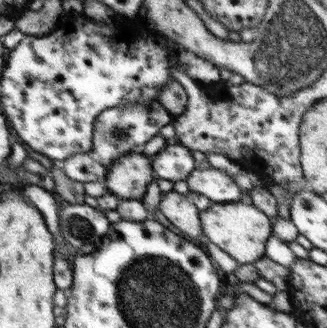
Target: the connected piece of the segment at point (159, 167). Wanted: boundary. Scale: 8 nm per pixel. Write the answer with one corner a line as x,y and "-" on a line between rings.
167,144
160,152
152,156
152,169
156,177
168,181
187,181
196,164
192,152
182,144

